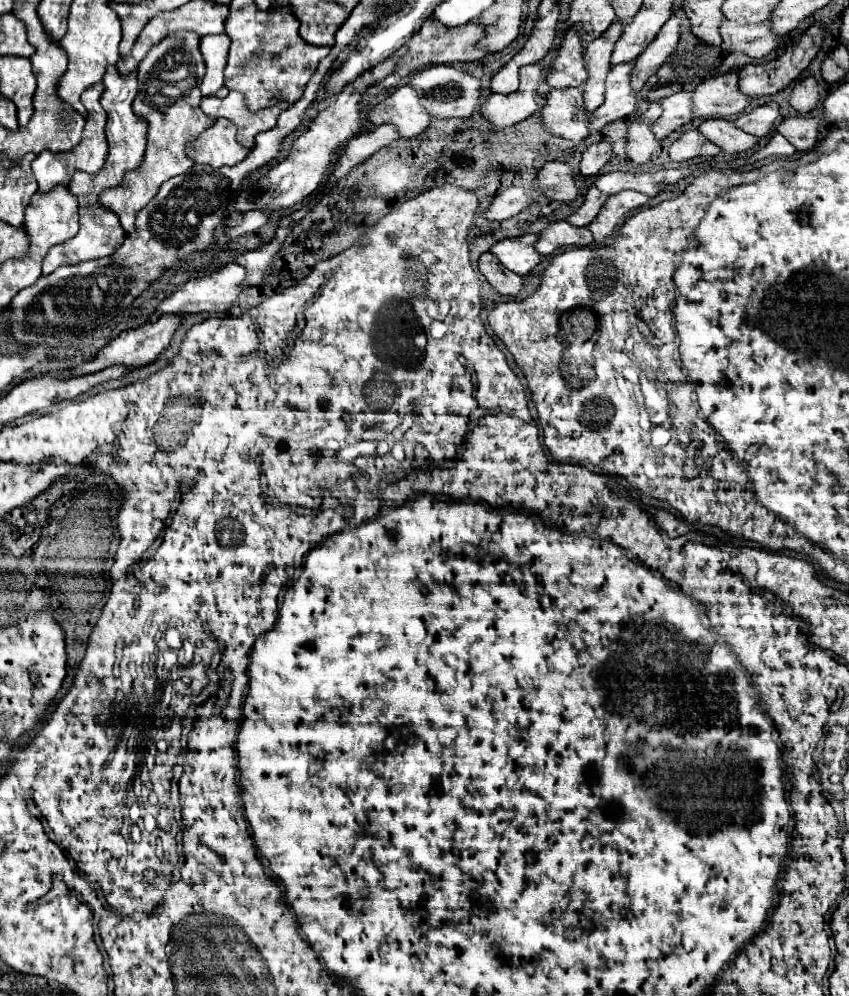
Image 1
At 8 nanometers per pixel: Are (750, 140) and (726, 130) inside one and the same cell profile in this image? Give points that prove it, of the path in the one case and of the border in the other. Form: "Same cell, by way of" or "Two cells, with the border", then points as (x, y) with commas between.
Same cell, by way of (738, 137)

